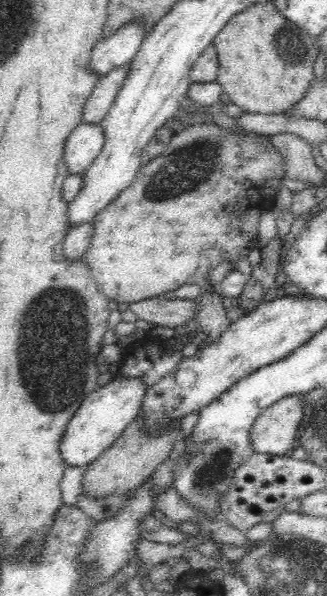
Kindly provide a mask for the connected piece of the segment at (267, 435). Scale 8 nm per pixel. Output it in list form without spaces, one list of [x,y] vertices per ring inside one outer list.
[[[303,394],[285,396],[264,409],[249,435],[254,453],[285,456],[297,446],[297,431],[305,413]]]

